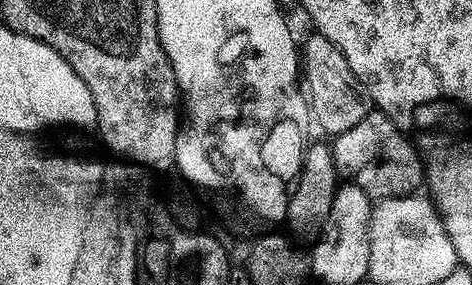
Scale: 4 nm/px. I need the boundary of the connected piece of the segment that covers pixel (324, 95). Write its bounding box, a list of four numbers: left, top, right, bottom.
[303,33,371,137]

